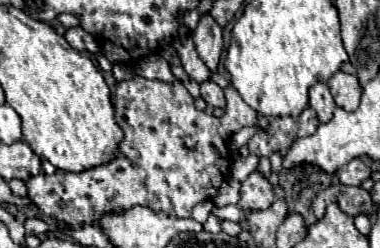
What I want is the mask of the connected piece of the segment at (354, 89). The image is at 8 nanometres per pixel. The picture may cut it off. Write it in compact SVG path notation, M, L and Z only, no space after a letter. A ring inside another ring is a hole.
M335 72L329 80L327 80L329 90L333 92L335 104L345 108L345 110L355 110L359 100L361 100L361 84L357 80L357 76L345 74L345 72Z

